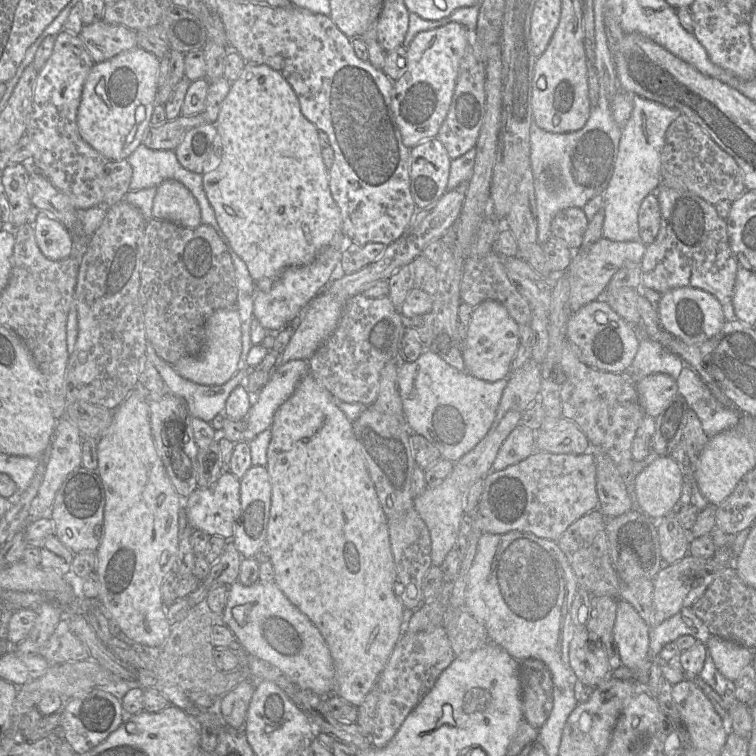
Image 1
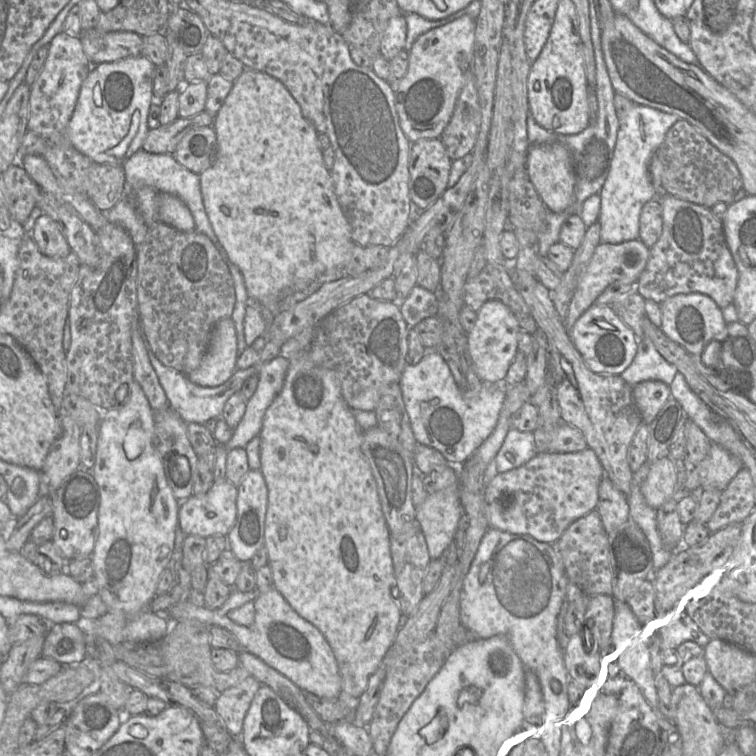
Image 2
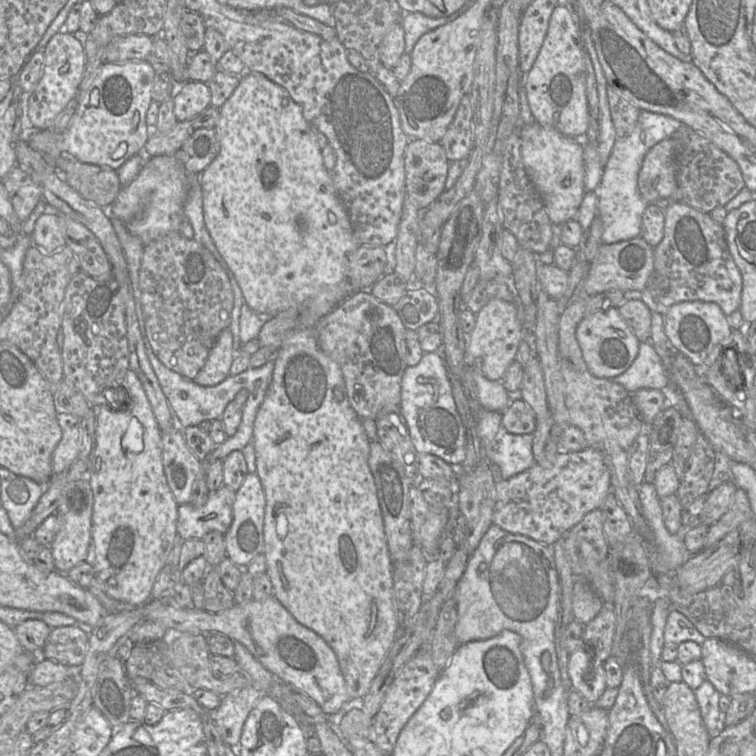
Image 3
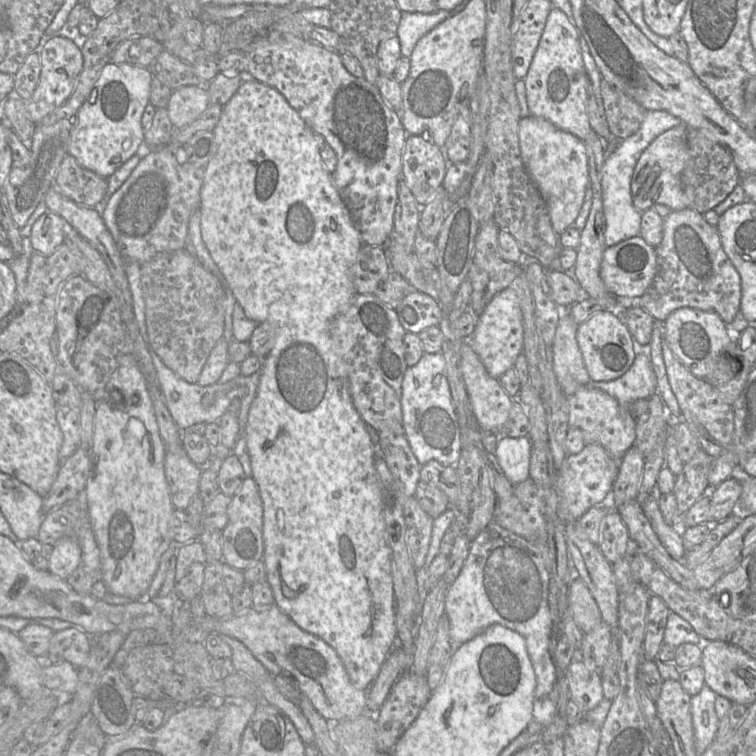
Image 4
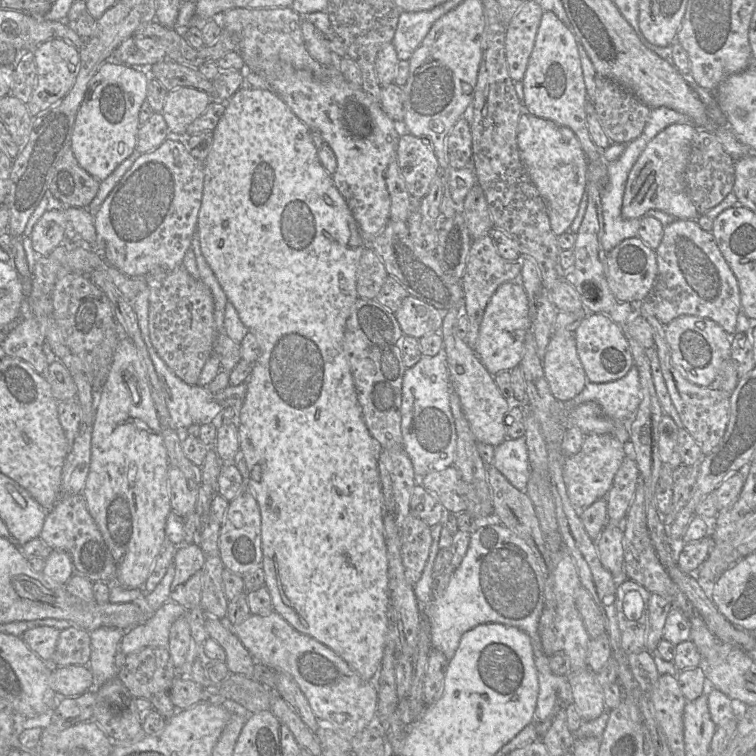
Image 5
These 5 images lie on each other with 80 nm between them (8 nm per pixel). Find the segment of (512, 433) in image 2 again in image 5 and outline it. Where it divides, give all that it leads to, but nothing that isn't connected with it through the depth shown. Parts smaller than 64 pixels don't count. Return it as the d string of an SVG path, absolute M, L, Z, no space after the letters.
M506 438L494 451L493 465L519 491L525 491L531 469L526 438Z

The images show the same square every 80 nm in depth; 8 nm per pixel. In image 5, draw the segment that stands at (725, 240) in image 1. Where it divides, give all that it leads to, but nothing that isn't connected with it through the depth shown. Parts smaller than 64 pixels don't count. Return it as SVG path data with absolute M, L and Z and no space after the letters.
M675 219L664 228L664 235L655 250L657 276L654 285L645 299L638 305L654 315L660 323L668 325L683 315L708 318L719 324L729 335L735 335L737 317L741 312L741 299L737 278L719 250L712 232L703 230L695 219Z

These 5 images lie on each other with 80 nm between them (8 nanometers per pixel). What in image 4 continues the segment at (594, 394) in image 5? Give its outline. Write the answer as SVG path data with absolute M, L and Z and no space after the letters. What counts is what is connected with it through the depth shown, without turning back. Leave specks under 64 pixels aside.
M639 351L628 371L621 377L602 382L590 381L588 385L598 388L612 397L621 405L629 405L635 400L657 394L657 377L651 359Z

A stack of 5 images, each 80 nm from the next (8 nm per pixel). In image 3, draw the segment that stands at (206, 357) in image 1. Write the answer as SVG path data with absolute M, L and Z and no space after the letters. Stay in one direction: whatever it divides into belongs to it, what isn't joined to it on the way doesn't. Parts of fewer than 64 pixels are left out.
M229 328L223 329L212 347L205 365L194 378L200 386L215 386L229 376L234 359L233 335Z

